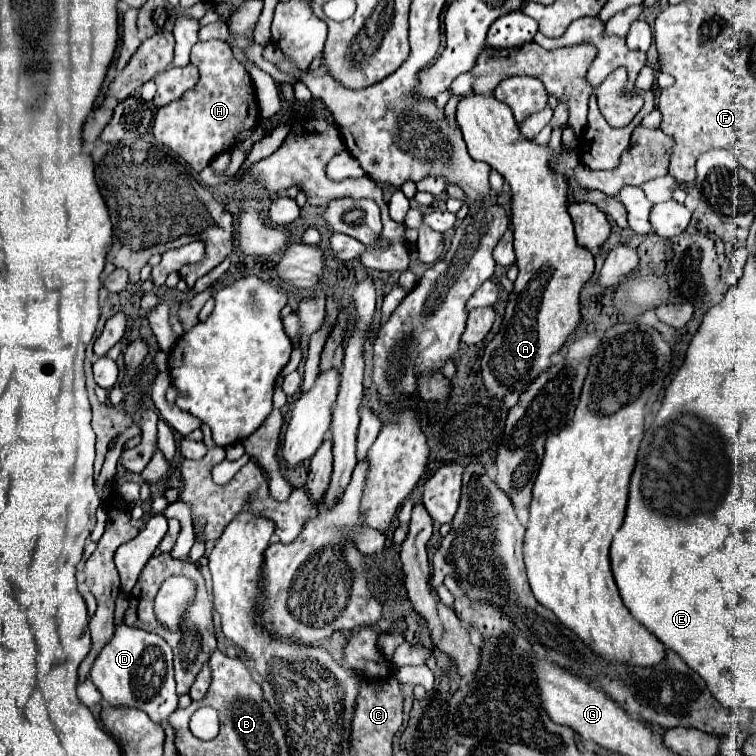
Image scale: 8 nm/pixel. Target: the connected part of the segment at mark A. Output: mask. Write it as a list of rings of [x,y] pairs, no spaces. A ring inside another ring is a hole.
[[[465,94],[463,100],[457,104],[457,124],[461,128],[463,140],[473,160],[487,162],[495,168],[511,186],[513,194],[513,214],[511,226],[515,232],[515,264],[519,266],[519,276],[515,280],[513,292],[509,294],[501,330],[493,336],[493,340],[485,346],[481,358],[481,376],[485,390],[491,398],[503,400],[511,390],[525,392],[531,380],[535,380],[541,372],[551,368],[551,356],[557,354],[565,340],[579,328],[581,322],[581,308],[579,308],[579,294],[581,288],[593,276],[593,254],[585,248],[577,248],[573,222],[567,214],[567,180],[561,174],[551,172],[549,162],[553,158],[553,150],[549,146],[537,146],[533,140],[521,136],[519,126],[513,118],[513,112],[507,104],[499,102],[495,96],[479,96],[479,94]]]

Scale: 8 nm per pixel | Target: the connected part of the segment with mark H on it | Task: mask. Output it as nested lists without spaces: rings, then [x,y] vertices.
[[[197,42],[191,50],[191,64],[199,70],[199,82],[179,100],[157,110],[153,136],[177,152],[195,172],[201,172],[215,156],[233,146],[233,138],[239,130],[253,128],[259,122],[259,108],[253,82],[227,42]]]

